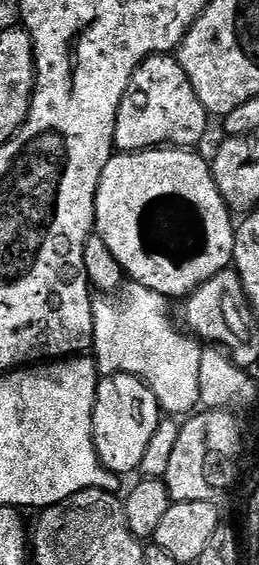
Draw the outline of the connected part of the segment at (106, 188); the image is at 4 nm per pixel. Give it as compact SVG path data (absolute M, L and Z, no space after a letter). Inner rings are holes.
M153 148L151 150L138 150L135 152L116 152L100 177L98 192L96 193L96 224L95 229L98 231L102 240L106 240L106 248L114 252L118 264L124 270L129 279L136 281L138 284L145 285L146 288L153 289L154 292L164 294L169 300L183 299L185 296L197 290L203 282L209 282L218 271L233 265L232 253L236 243L236 226L232 217L233 211L230 209L224 197L218 192L218 184L212 175L212 168L207 157L196 154L192 148Z

